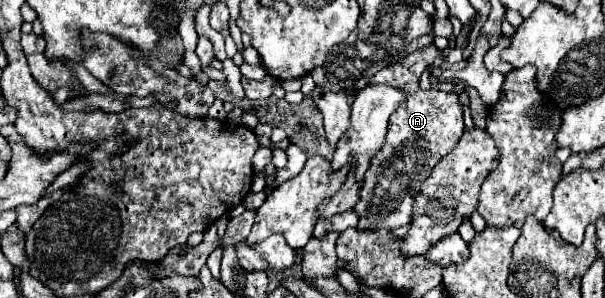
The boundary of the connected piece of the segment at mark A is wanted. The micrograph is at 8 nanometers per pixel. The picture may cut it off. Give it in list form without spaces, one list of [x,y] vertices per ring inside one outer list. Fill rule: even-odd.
[[[435,45],[423,47],[411,53],[397,65],[387,67],[387,71],[379,71],[373,75],[371,83],[387,83],[393,87],[401,87],[407,99],[393,111],[389,119],[389,131],[383,147],[375,153],[371,167],[365,173],[361,197],[353,211],[359,215],[357,231],[379,231],[389,229],[395,231],[411,221],[411,203],[419,195],[419,185],[427,179],[429,169],[433,169],[459,141],[463,135],[463,111],[459,109],[455,93],[443,93],[435,89],[421,89],[419,77],[421,73],[442,55]]]

